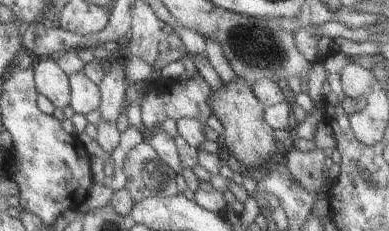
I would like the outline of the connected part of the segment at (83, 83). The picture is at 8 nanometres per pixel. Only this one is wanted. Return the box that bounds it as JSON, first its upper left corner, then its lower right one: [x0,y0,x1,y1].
[67,70,101,115]

